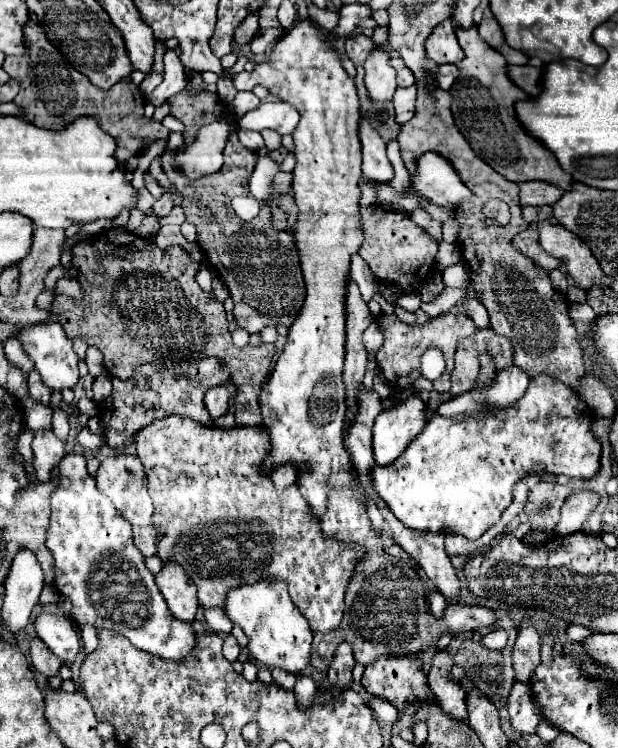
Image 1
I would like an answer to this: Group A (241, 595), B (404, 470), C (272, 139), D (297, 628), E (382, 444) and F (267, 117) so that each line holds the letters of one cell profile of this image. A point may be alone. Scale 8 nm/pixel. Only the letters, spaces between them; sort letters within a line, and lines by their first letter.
A D
B
C
E
F

